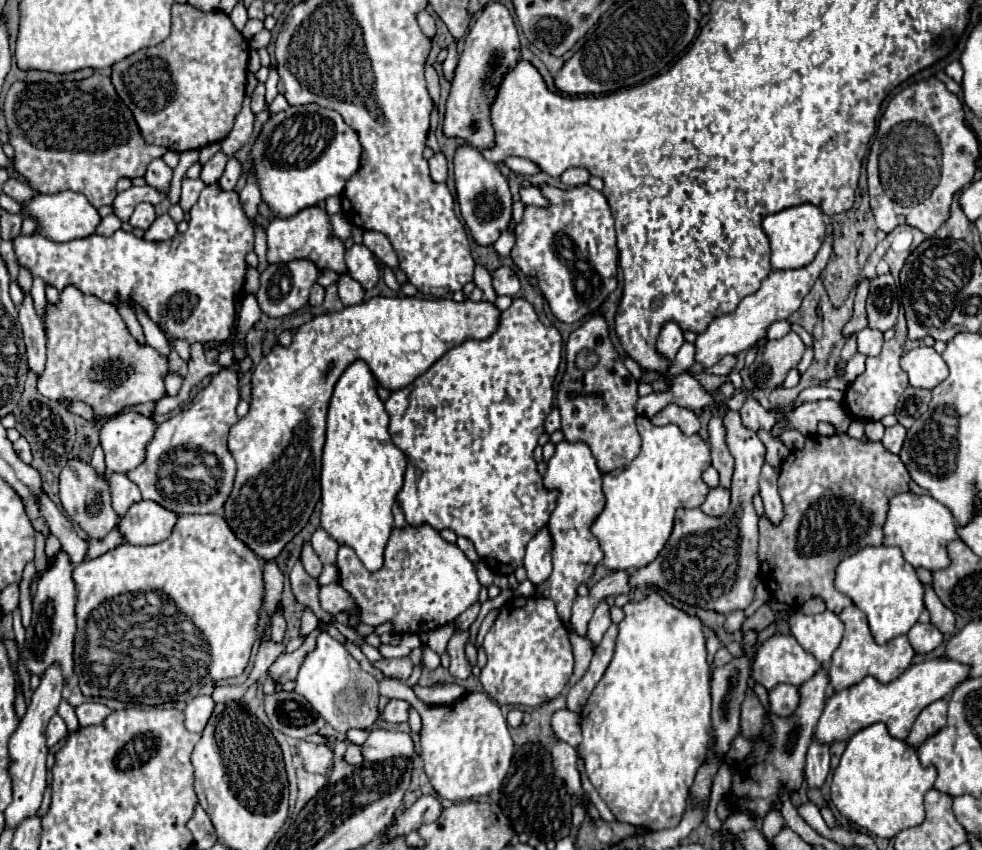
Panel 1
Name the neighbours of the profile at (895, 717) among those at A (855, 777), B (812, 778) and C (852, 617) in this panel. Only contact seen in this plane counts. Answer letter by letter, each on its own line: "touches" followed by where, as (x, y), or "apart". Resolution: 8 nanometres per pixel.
A: touches (877, 723)
B: touches (821, 743)
C: touches (875, 678)

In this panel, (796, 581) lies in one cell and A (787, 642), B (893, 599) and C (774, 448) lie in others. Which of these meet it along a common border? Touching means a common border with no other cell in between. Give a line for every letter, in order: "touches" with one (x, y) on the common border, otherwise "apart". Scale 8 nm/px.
A: apart
B: touches (838, 566)
C: touches (784, 460)

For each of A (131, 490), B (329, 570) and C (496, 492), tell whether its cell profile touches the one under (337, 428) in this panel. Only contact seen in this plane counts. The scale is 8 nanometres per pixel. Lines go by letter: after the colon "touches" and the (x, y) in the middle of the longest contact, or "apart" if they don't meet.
A: apart
B: apart
C: touches (396, 447)

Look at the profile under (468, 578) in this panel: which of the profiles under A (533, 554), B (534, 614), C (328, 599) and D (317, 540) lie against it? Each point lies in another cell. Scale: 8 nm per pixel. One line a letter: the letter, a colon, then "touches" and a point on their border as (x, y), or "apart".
A: apart
B: apart
C: touches (348, 593)
D: touches (336, 554)

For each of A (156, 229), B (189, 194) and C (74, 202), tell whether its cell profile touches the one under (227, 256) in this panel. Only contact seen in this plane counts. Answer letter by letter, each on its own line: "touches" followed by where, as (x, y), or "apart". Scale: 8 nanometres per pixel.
A: touches (160, 240)
B: touches (198, 199)
C: touches (62, 241)

